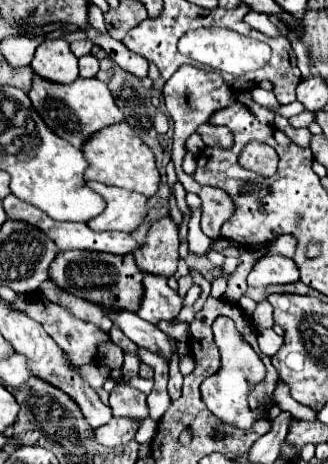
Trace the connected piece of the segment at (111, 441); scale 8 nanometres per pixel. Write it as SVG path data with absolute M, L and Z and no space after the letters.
M112 419L110 423L98 427L94 433L98 443L106 447L116 447L116 445L128 443L136 435L138 427L140 427L140 421L136 419Z

